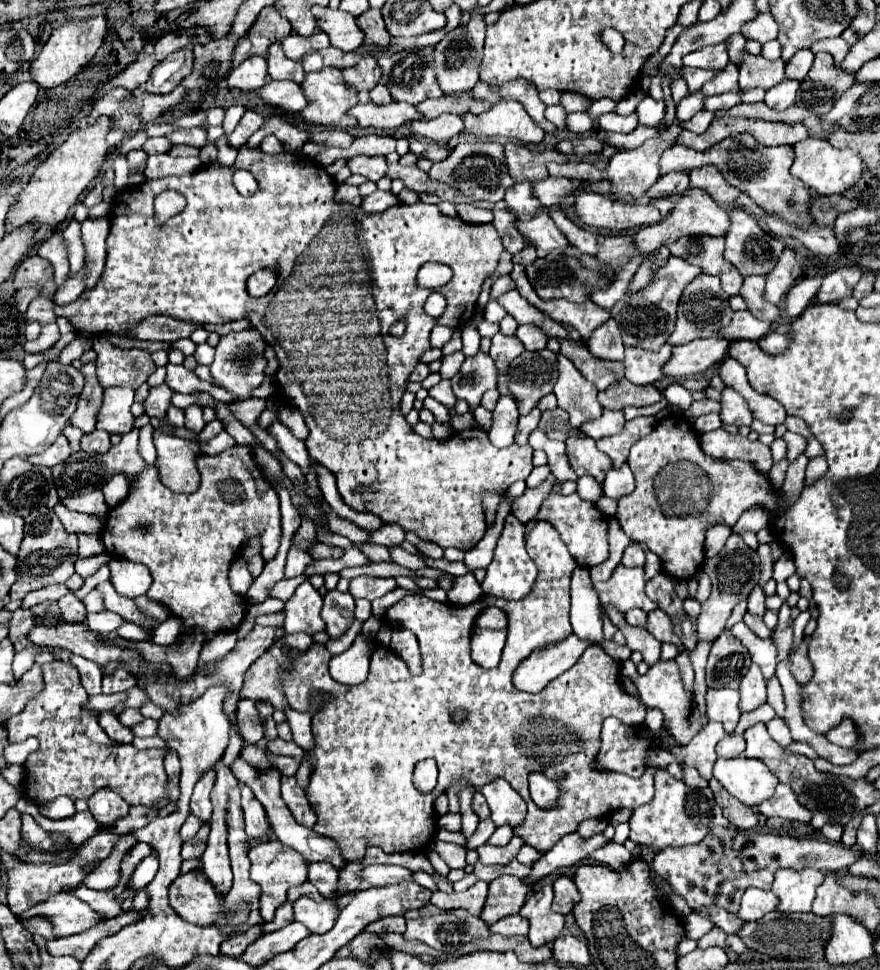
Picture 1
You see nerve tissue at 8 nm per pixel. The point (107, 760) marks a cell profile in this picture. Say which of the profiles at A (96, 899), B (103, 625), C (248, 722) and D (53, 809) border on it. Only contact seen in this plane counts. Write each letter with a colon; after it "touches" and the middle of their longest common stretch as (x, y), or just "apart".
A: apart
B: apart
C: apart
D: touches (56, 796)

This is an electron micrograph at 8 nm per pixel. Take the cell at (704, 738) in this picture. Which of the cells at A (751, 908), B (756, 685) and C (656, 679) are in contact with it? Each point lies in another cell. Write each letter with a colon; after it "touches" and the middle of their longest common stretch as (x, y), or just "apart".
A: apart
B: apart
C: touches (688, 742)

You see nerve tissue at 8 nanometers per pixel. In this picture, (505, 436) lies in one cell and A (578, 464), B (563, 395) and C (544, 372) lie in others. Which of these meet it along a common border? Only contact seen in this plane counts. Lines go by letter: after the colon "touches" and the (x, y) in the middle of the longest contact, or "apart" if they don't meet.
A: apart
B: apart
C: touches (513, 400)

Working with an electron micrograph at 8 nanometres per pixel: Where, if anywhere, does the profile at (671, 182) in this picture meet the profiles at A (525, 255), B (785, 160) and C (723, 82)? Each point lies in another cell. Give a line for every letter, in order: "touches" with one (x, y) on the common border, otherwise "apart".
A: apart
B: touches (675, 170)
C: apart

